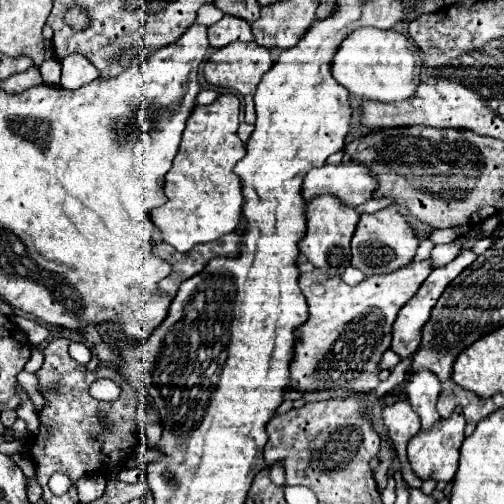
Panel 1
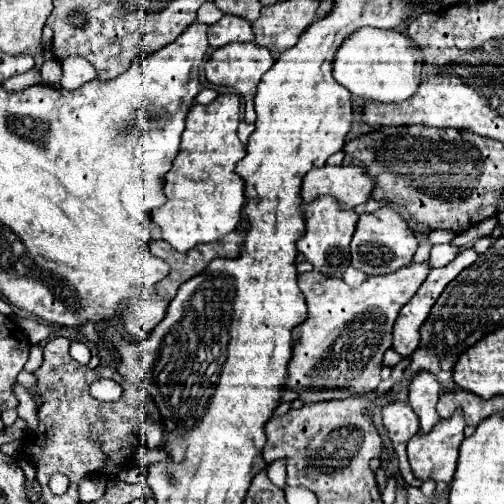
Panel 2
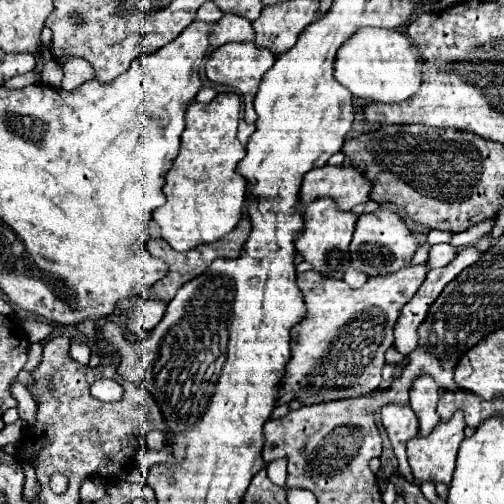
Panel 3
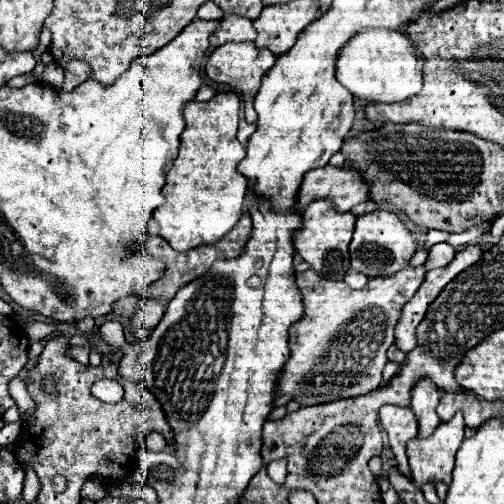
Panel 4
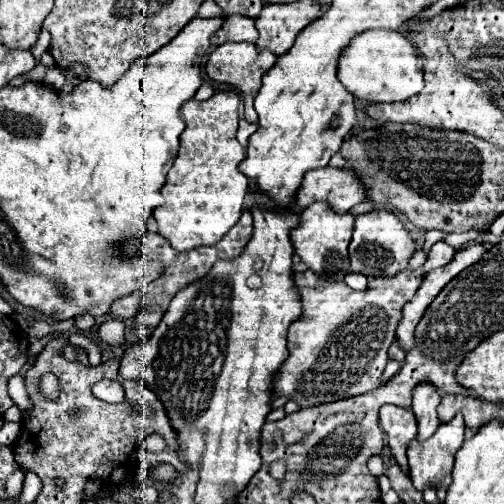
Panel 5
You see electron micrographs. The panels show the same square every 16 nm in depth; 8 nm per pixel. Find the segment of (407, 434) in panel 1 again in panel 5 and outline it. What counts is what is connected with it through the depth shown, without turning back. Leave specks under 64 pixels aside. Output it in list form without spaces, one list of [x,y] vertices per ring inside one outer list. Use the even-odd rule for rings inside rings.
[[[384,404],[380,408],[380,426],[388,434],[388,446],[396,458],[396,462],[408,472],[406,466],[406,448],[412,438],[416,438],[416,418],[412,410]]]

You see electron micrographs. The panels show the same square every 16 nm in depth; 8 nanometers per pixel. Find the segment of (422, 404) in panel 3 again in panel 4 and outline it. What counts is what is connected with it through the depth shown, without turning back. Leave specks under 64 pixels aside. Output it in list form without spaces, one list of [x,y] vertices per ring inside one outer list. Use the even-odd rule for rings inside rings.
[[[420,380],[412,390],[412,412],[418,418],[418,438],[428,438],[438,428],[440,418],[436,406],[440,402],[440,392],[432,380]]]

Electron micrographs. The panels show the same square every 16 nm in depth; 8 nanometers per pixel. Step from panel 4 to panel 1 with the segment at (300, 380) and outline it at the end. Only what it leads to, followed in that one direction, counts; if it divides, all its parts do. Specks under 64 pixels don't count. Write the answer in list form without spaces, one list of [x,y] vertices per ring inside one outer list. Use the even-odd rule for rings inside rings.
[[[430,260],[412,262],[384,276],[368,276],[360,286],[348,286],[336,276],[324,276],[322,272],[300,274],[300,290],[308,302],[308,320],[294,330],[294,358],[290,362],[290,390],[302,394],[306,402],[320,402],[328,398],[348,398],[356,394],[368,394],[380,384],[380,360],[392,342],[392,324],[400,308],[418,292],[420,284],[430,274]]]

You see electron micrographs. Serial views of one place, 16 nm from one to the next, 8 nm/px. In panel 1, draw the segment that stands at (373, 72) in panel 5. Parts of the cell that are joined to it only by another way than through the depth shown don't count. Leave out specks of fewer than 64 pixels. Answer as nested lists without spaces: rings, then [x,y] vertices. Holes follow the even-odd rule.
[[[358,28],[340,44],[332,60],[332,76],[362,100],[400,102],[410,98],[420,84],[420,66],[414,50],[414,42],[396,30]]]

